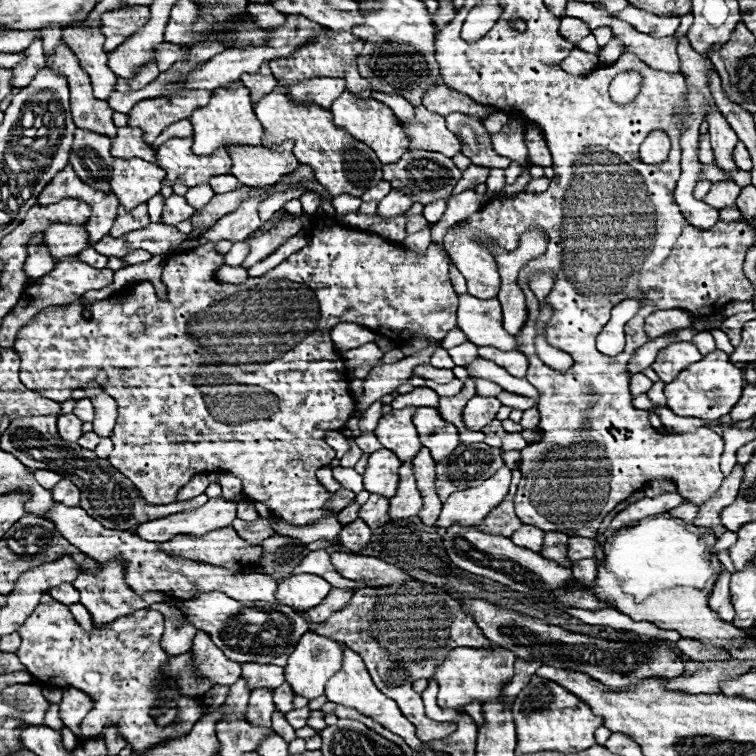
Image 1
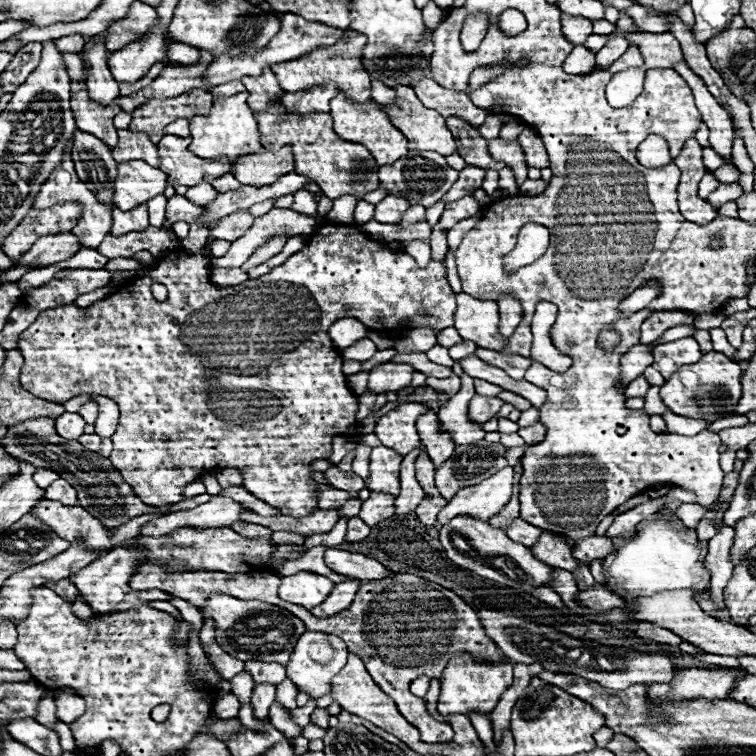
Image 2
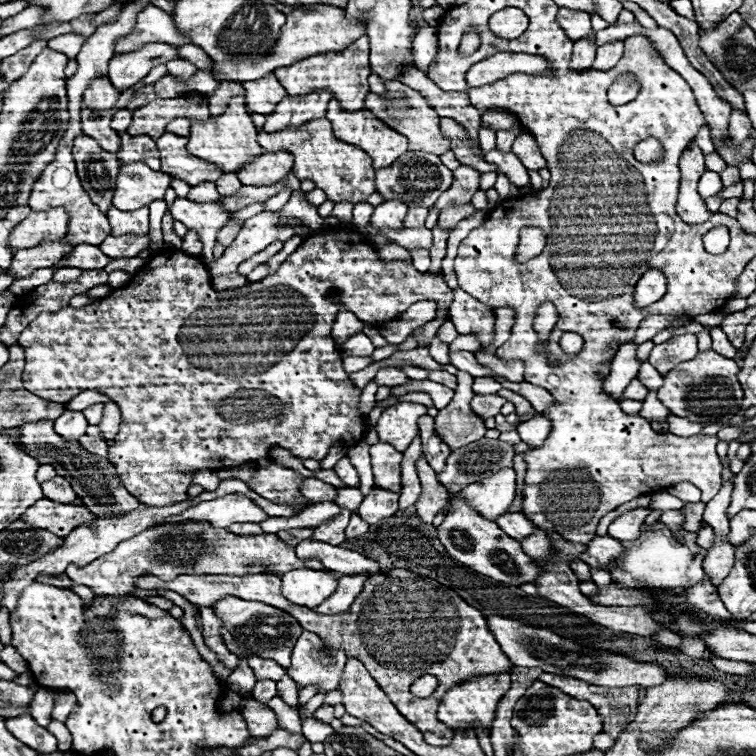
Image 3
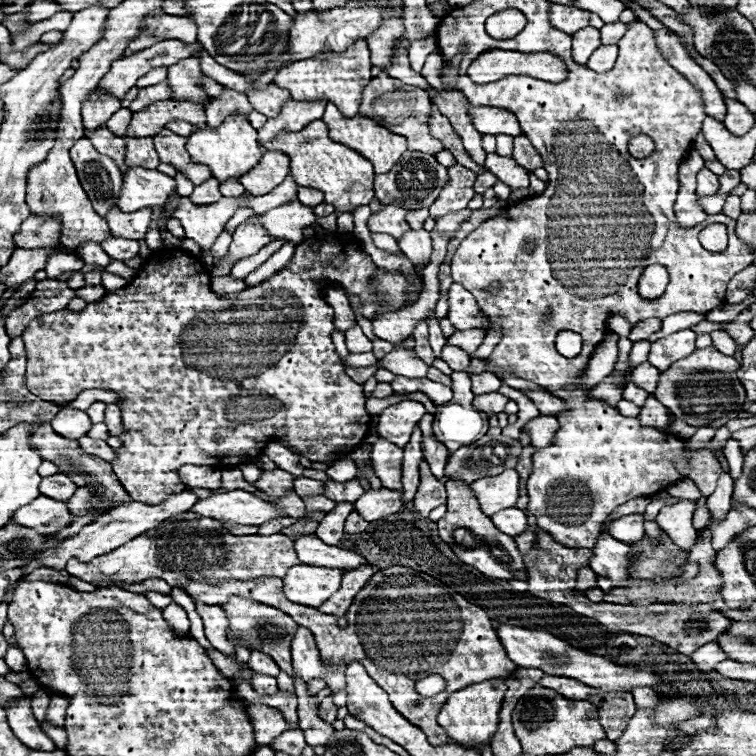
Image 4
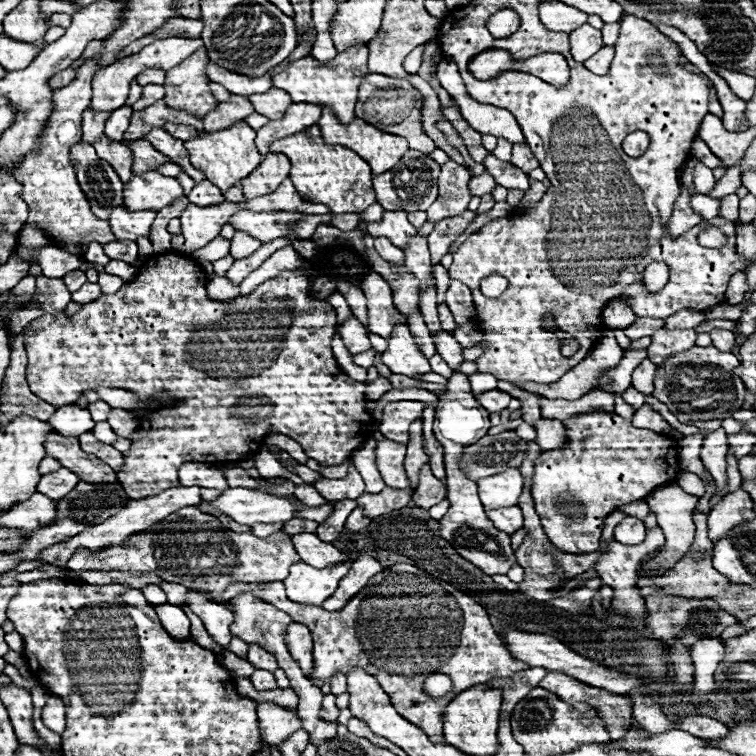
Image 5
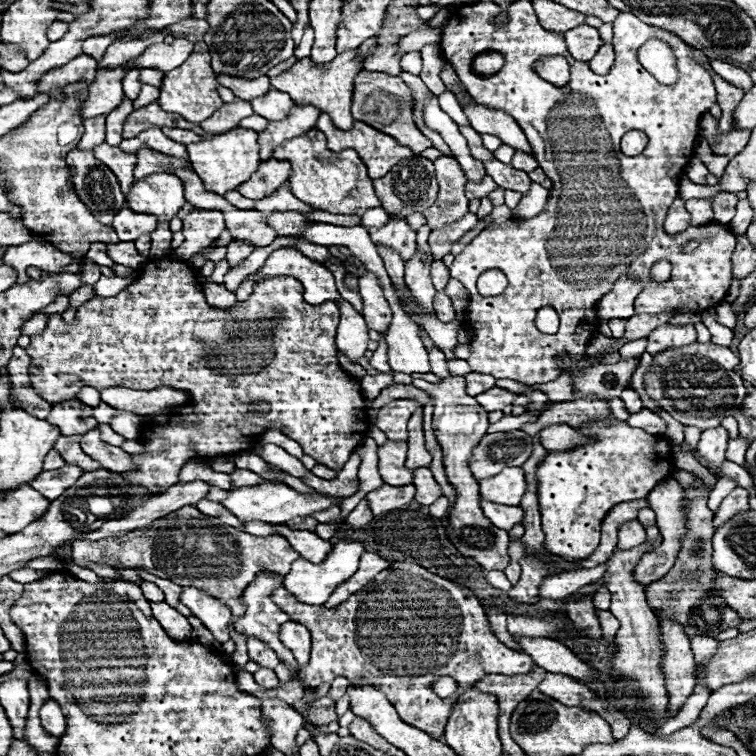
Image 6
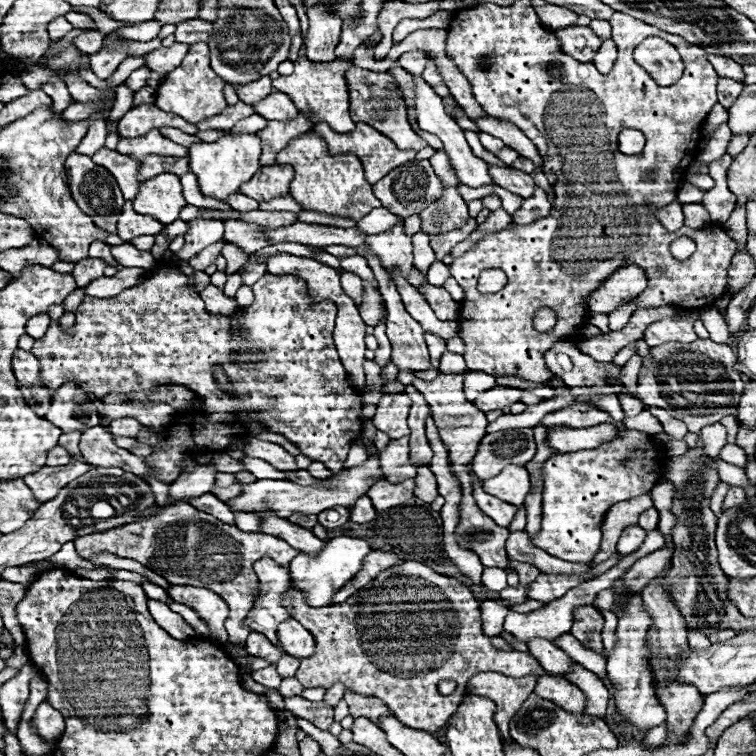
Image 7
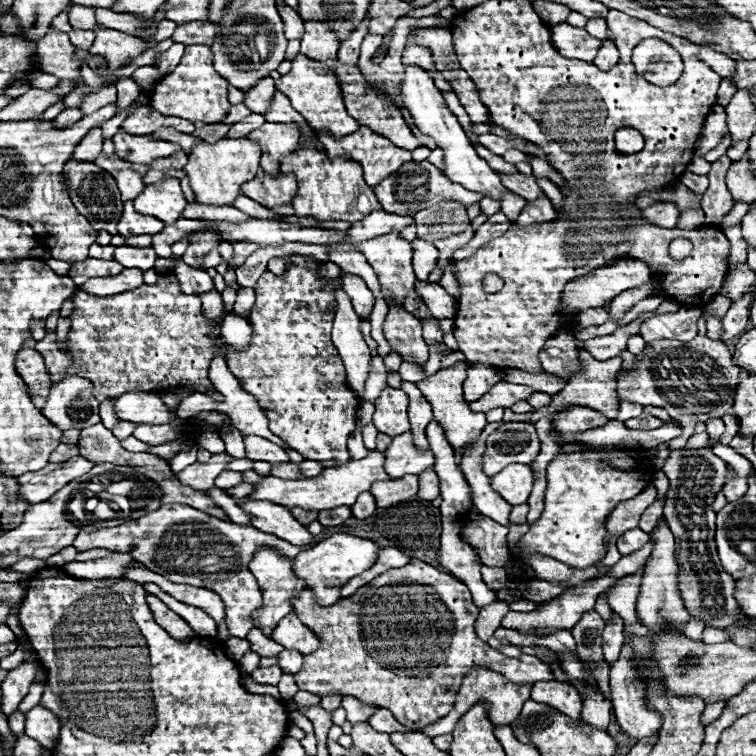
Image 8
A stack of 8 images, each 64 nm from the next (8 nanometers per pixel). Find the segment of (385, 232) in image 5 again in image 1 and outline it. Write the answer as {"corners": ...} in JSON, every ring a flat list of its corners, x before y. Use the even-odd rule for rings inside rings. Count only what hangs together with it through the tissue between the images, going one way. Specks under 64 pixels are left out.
{"corners":[[388,192,388,196,384,196,384,200,378,202,378,216,380,218,394,218,404,214,408,208,412,206,412,200,408,196,404,196,402,192]]}

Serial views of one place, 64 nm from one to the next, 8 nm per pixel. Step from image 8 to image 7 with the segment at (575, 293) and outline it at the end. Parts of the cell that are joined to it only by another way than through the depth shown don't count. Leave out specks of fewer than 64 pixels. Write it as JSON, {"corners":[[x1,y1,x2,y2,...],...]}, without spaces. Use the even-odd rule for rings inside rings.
{"corners":[[622,266,588,296,588,306,593,312,609,315,620,302,638,296,646,288,646,282,648,278,640,266]]}

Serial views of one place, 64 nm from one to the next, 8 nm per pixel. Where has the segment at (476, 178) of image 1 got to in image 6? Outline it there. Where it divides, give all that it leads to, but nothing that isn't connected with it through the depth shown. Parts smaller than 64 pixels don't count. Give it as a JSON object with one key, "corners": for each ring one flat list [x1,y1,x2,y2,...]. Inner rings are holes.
{"corners":[[442,154,434,160,434,166,440,192,436,202,422,212,426,216,426,224,430,226,430,230,454,224,468,214,468,198,464,196,466,178,456,160]]}

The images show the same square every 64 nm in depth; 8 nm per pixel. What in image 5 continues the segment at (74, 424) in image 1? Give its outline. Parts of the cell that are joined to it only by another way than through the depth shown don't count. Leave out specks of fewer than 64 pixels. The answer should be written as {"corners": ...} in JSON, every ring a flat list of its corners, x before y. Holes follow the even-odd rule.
{"corners":[[76,404,60,406,50,418,48,424,62,436,80,436,94,428,94,420,88,416,86,408,80,408]]}

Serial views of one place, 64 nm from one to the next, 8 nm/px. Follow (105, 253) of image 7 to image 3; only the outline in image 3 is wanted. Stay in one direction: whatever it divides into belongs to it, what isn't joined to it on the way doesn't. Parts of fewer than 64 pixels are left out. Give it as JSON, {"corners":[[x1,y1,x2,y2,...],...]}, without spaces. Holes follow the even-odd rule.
{"corners":[[78,244,64,260,60,260,62,266,80,268,80,270,100,270,108,262,110,262,108,256,104,256,98,246,92,248,92,244]]}

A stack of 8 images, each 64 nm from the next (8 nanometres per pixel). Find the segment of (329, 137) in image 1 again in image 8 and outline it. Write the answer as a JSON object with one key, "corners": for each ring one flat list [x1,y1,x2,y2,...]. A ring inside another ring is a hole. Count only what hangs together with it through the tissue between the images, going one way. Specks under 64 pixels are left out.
{"corners":[[298,146,290,156,282,160,280,170,286,174,292,172,298,180,298,196,292,202,296,208,294,216,298,218,310,216,314,220,344,220,354,224,370,212,382,210,372,188,368,188,364,182,360,164,354,160,328,160,328,156,314,146]]}

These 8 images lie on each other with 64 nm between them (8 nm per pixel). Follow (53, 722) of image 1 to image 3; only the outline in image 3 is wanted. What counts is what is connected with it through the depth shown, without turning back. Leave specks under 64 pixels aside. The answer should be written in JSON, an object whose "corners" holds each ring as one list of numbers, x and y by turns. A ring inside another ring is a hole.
{"corners":[[40,688,30,704,30,714,34,716,34,720,38,720,40,726,48,726,50,724,50,714,52,714,52,708,54,708,54,698,52,694,48,694,48,690]]}

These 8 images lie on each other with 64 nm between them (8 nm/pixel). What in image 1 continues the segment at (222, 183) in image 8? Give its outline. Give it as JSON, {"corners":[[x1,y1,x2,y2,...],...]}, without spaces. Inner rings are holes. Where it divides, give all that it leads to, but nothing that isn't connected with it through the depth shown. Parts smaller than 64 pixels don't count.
{"corners":[[244,86,238,90,216,88,216,92,212,92,210,104,192,112,190,122,194,128,192,152,198,156,208,156,216,148,226,146,260,146,262,124,254,116,254,108,250,104,250,92]]}

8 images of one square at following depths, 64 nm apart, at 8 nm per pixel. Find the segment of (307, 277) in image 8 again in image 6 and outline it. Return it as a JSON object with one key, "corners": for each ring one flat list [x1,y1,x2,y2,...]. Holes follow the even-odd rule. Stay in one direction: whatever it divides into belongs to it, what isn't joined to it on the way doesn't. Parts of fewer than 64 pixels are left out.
{"corners":[[176,258,150,260,134,284,126,286,118,296,94,296,84,302,76,310,76,320,72,324,64,324,60,316,50,316,46,330,30,338,32,388,50,404,74,398,82,386,92,386,96,390,110,386,134,390,170,386,184,390,190,396,190,404,174,408,168,422,160,424,160,428,158,424,146,424,142,432,148,434,140,436,146,450,144,454,132,456,138,468,134,472,124,472,128,484,144,486,152,494,158,488,176,484,178,472,188,460,240,454,252,446,252,440,240,440,240,436,254,438,270,428,284,432,302,446,304,454,338,472,368,434,364,396,360,384,338,364,334,346,338,324,336,304,324,302,312,306,304,302,302,294,304,288,300,280,292,276,274,276,260,280,254,286,254,294,246,302,236,302,232,310,214,310,204,300,196,270,188,262]]}

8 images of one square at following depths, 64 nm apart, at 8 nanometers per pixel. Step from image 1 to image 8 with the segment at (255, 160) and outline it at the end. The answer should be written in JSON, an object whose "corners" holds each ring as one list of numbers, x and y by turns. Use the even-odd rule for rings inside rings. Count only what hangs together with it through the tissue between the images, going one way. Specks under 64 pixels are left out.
{"corners":[[258,174,256,180,242,184,244,196,252,198,254,202,266,206,266,208,276,208,280,204,292,204,296,196,296,178,292,174,280,174,278,178]]}

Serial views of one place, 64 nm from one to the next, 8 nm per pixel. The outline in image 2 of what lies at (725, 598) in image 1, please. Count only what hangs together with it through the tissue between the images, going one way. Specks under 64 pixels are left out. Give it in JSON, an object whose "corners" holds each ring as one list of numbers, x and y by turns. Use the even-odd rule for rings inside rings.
{"corners":[[718,522,716,528,718,528,716,536,710,538,710,542,708,542,708,556,704,560,704,566,710,572,712,598,722,608,722,614,718,618,720,620,730,620,728,608,724,606,724,600,722,600,722,590,728,584,728,580,732,576,732,570,734,570,732,558,730,558,730,548,734,544,734,528,724,526,722,522]]}

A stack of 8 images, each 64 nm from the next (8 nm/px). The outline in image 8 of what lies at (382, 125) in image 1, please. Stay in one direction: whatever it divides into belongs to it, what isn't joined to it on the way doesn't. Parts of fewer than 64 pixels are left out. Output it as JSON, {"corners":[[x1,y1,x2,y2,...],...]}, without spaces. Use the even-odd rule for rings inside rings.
{"corners":[[360,126,352,136,344,136,340,140,322,134,318,138,324,144,328,158,344,156,358,162,364,168,366,184,372,188,380,184,380,180,396,172,396,168,400,168,404,162,412,160,410,152,396,148,390,140,376,136,370,128,364,126]]}

